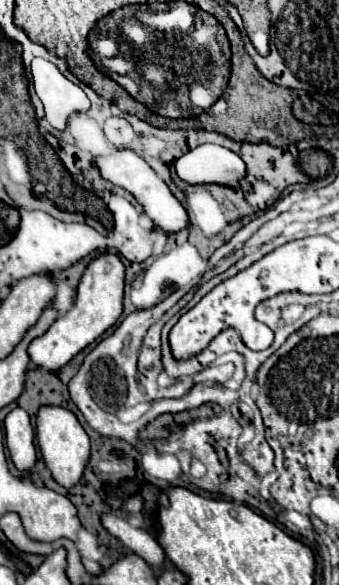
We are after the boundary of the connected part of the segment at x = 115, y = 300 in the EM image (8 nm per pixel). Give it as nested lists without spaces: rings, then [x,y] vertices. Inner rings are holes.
[[[113,251],[101,253],[89,261],[85,273],[81,275],[77,297],[73,309],[61,315],[45,335],[37,337],[29,345],[29,357],[37,367],[45,367],[49,371],[57,371],[67,365],[81,349],[91,345],[97,337],[101,337],[109,327],[113,327],[123,313],[123,287],[125,287],[125,265],[121,257]]]

